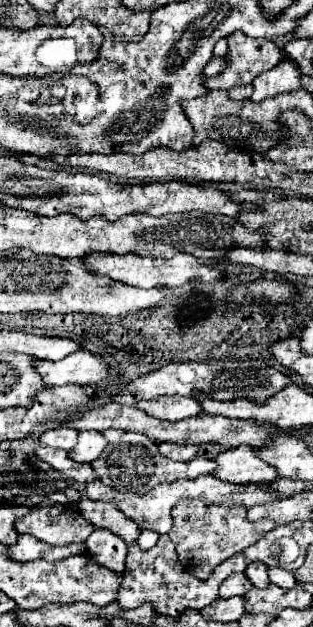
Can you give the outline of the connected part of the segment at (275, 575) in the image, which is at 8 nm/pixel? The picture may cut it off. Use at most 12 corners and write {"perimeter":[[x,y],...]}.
{"perimeter":[[268,568],[268,578],[280,588],[294,588],[294,574]]}

